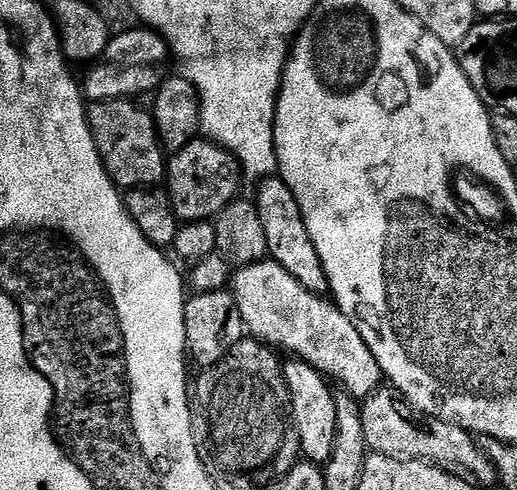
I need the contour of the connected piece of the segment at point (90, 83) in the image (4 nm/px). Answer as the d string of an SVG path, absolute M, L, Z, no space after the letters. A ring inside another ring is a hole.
M138 25L135 31L122 31L111 38L104 53L89 68L84 79L84 95L90 103L103 103L113 99L133 100L139 95L155 92L159 85L168 78L172 67L170 46L156 31Z

